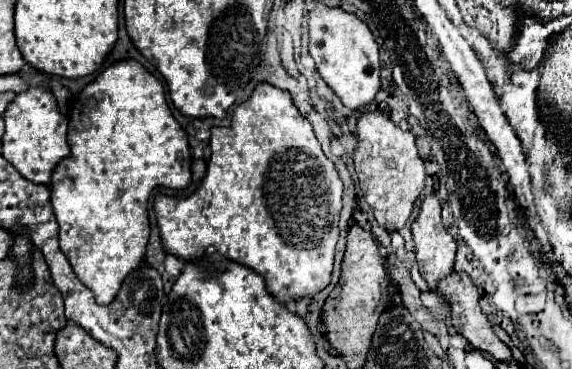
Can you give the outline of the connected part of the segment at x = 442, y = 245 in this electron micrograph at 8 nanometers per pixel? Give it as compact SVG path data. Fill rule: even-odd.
M433 193L423 199L421 211L415 217L415 221L411 223L411 233L413 233L413 241L415 241L415 255L417 255L417 265L419 265L421 277L427 281L429 289L437 289L437 281L443 279L443 275L449 275L453 271L457 243L441 223L441 203Z

